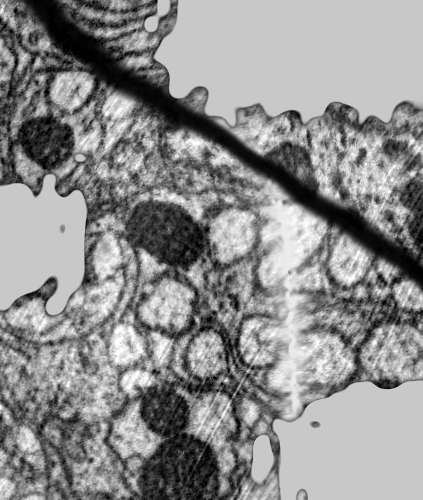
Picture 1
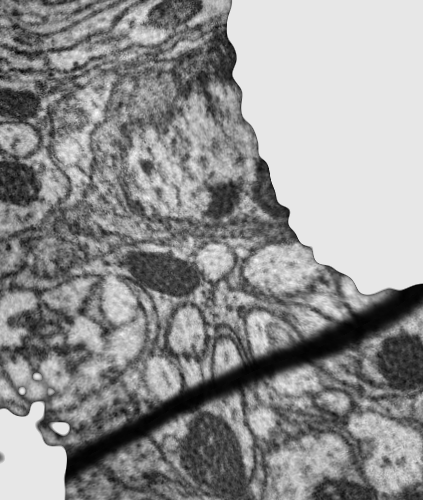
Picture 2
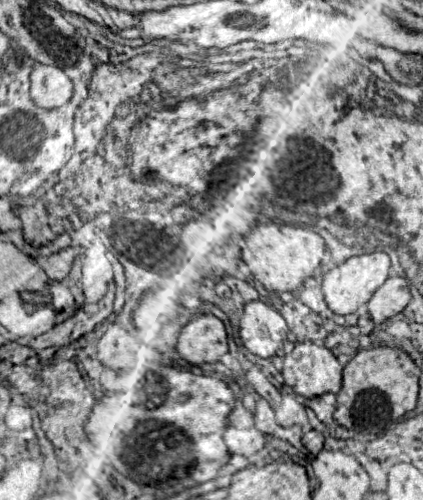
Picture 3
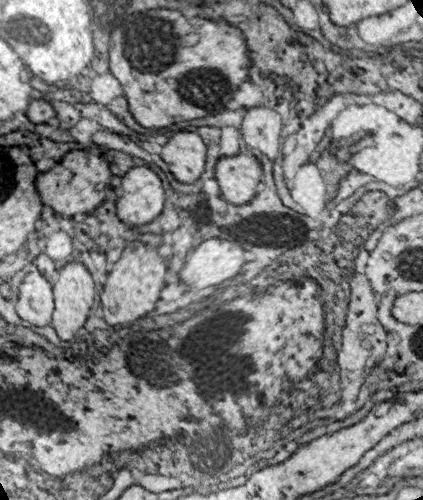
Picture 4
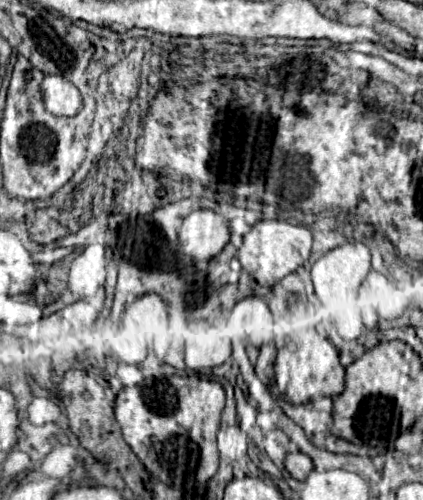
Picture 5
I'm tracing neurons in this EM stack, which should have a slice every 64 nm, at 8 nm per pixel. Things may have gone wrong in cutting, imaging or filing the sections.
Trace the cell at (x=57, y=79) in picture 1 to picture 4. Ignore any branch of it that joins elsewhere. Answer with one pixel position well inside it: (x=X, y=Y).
(x=420, y=308)

